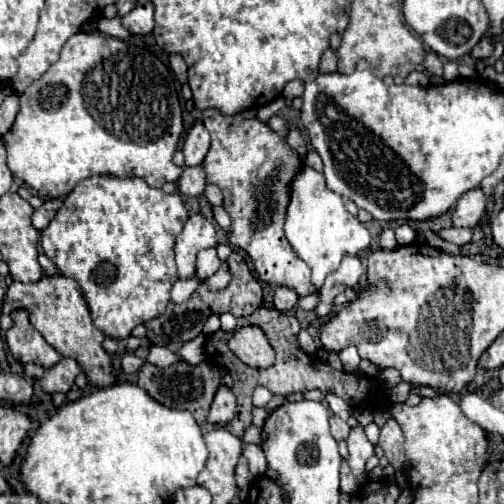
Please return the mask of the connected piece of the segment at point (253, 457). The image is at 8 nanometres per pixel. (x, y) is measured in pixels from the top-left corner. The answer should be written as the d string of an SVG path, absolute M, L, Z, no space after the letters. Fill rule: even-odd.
M245 443L243 445L243 455L249 463L249 471L257 477L257 475L263 475L267 471L267 459L265 459L265 453L261 449L261 445L253 445L253 443Z

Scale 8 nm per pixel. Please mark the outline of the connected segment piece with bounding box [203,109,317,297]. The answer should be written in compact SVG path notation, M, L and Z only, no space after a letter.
M205 109L203 125L211 135L211 149L203 161L203 169L207 183L215 183L223 193L223 207L231 217L229 243L251 257L261 281L289 287L299 297L317 293L309 267L293 255L283 231L291 183L305 159L287 145L283 133L269 129L267 123L259 119L243 119L241 115L223 115L217 109Z

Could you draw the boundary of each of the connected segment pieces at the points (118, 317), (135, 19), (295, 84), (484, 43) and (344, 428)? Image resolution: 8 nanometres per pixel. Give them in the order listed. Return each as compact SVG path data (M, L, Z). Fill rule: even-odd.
M91 175L75 185L63 201L55 219L41 231L41 247L57 265L61 275L75 279L89 303L93 325L107 337L127 339L131 331L161 315L169 303L169 291L177 281L175 273L175 237L183 231L189 215L179 193L163 193L145 185L139 177Z
M145 3L129 11L123 17L123 27L133 35L149 35L153 31L153 5Z
M289 81L287 85L285 85L285 89L283 89L283 95L287 97L287 99L295 99L295 97L301 97L303 95L303 89L305 89L305 83L303 81Z
M483 37L481 43L477 43L477 47L473 47L473 51L471 51L471 57L473 57L475 61L489 59L491 55L493 55L493 43L491 43L487 37Z
M331 415L331 435L333 435L337 441L347 439L347 437L349 437L349 431L351 431L351 427L349 427L343 419Z

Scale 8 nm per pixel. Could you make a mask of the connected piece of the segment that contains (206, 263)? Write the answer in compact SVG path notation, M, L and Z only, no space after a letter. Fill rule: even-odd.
M205 249L201 253L197 253L197 277L199 279L207 279L213 273L217 273L217 269L221 267L221 261L215 253L215 249Z

